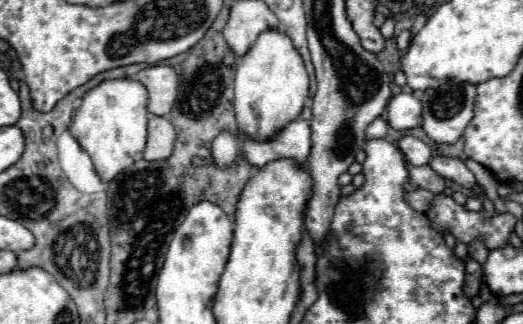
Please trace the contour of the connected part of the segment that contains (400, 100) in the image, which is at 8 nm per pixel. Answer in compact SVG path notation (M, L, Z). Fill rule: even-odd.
M400 93L390 99L386 107L386 115L392 129L406 131L420 127L420 101L414 99L414 95Z

